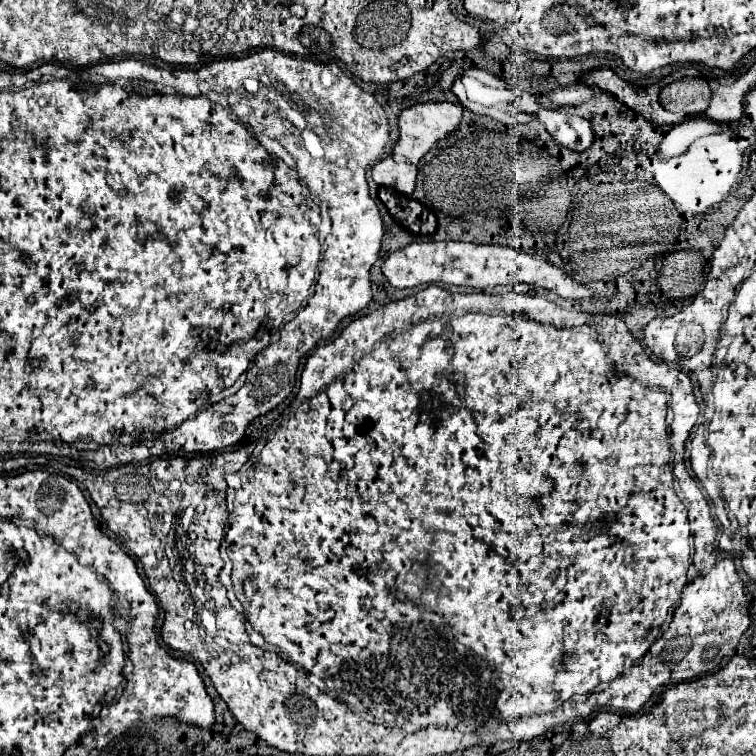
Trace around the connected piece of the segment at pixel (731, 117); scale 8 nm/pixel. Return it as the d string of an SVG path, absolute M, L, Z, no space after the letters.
M711 81L711 103L705 115L717 123L731 123L739 121L743 111L743 97L747 91L731 91L727 85Z

